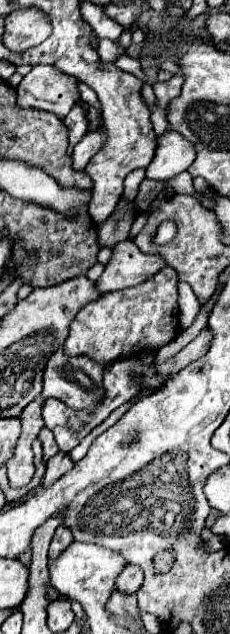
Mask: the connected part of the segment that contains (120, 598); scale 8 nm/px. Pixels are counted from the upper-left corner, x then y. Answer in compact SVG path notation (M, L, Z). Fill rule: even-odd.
M113 588L113 594L107 602L107 610L111 614L123 614L125 618L135 618L139 616L139 608L137 608L137 598L131 594L123 594L117 588Z

